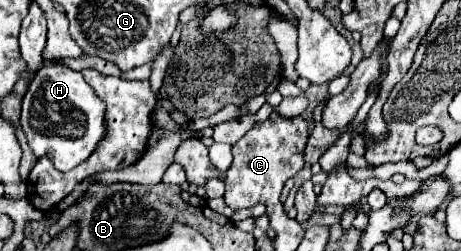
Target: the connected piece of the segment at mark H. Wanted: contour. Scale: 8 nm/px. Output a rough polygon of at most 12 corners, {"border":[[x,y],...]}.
{"border":[[51,62],[23,96],[37,158],[85,162],[107,132],[81,72]]}

